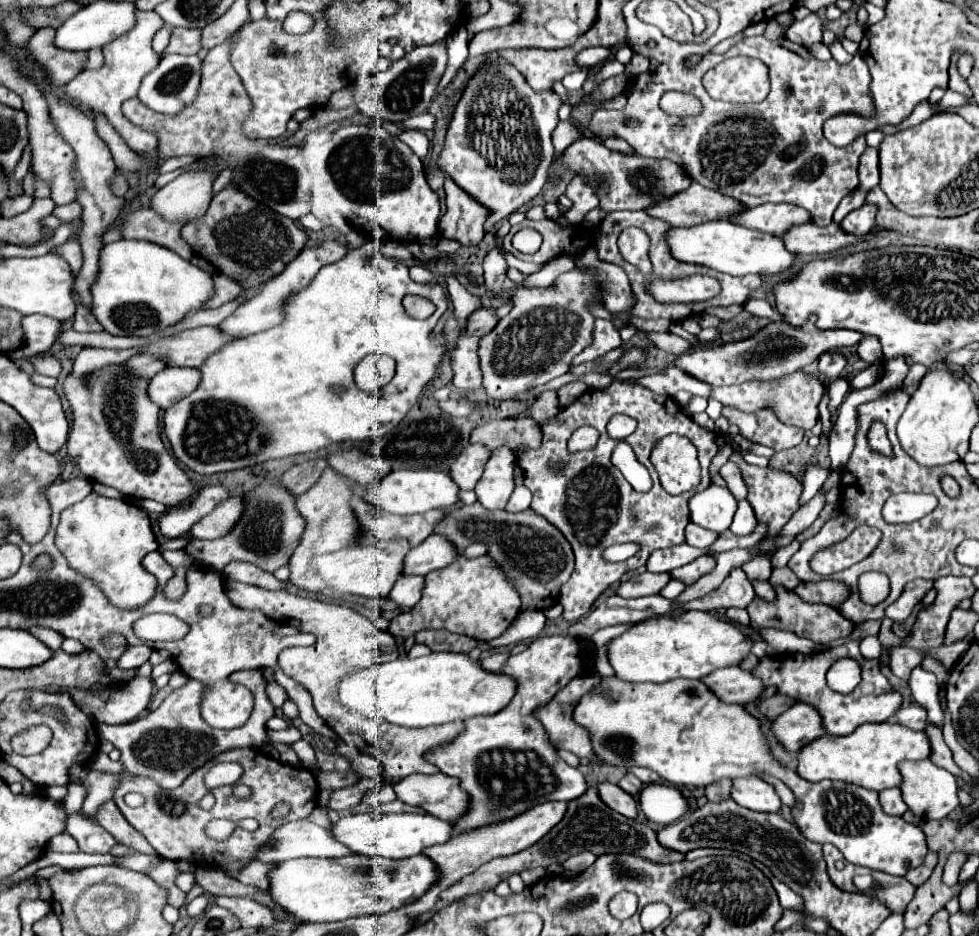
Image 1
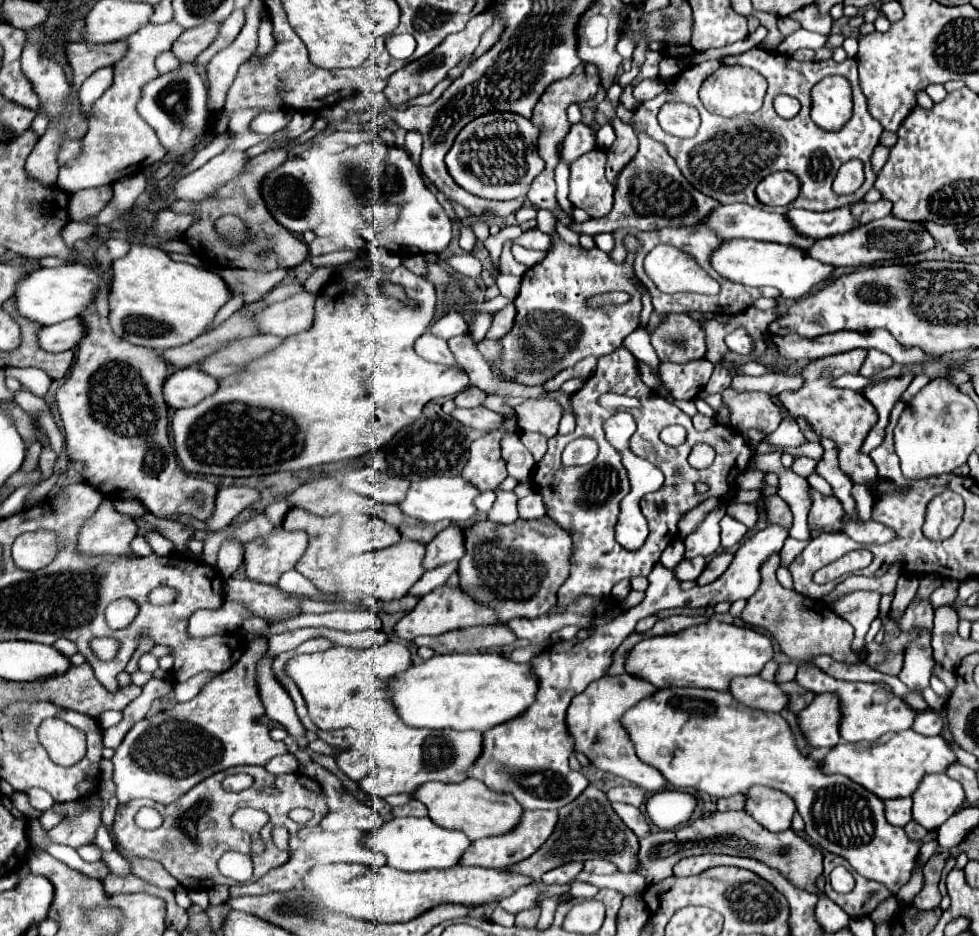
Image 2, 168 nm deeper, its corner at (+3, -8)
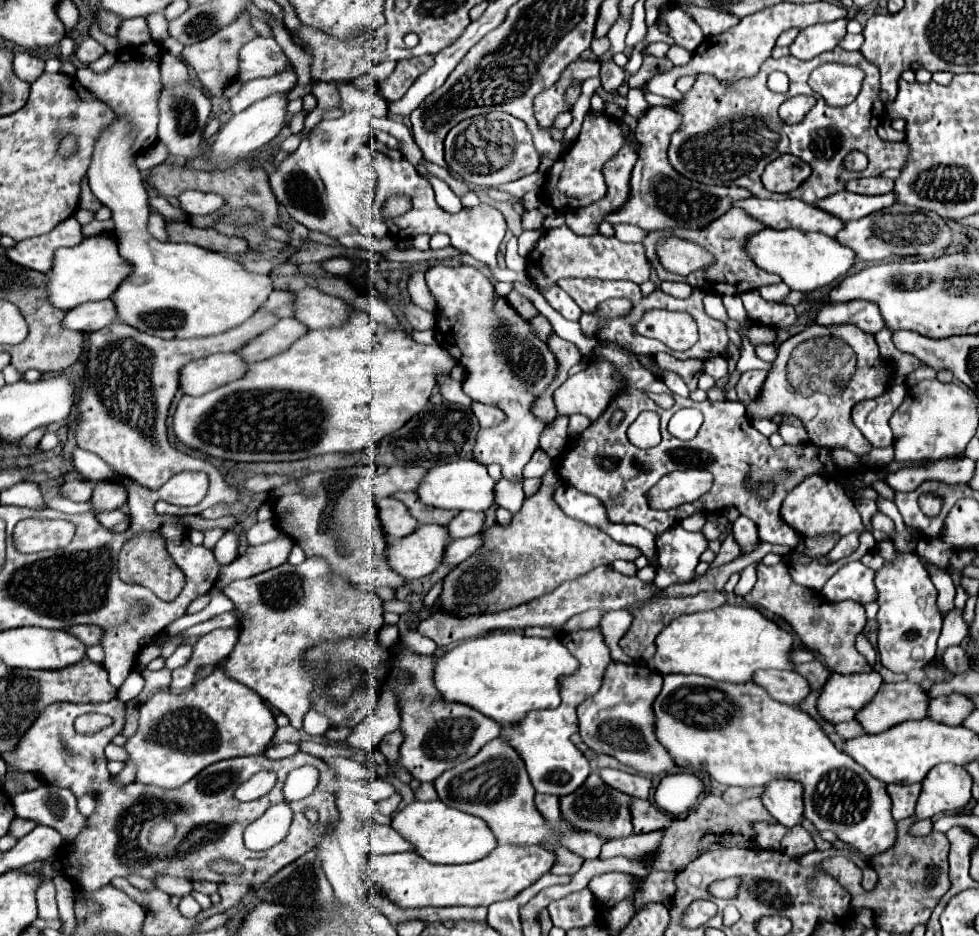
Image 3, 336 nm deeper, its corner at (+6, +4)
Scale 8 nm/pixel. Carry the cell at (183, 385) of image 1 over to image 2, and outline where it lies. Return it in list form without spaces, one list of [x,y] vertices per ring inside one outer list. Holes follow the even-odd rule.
[[[184,368],[174,372],[164,384],[164,398],[166,404],[174,410],[194,406],[206,396],[218,390],[218,380],[204,374],[200,368]]]

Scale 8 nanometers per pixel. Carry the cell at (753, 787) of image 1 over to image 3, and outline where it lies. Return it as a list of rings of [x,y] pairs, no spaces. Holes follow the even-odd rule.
[[[771,780],[759,800],[783,826],[793,828],[803,816],[803,788],[793,780]]]

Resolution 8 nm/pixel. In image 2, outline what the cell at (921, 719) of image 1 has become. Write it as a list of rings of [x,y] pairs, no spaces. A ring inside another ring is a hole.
[[[934,710],[918,714],[916,720],[914,720],[914,726],[912,726],[914,732],[920,732],[924,736],[942,734],[942,728],[944,728],[944,716],[938,714],[938,712],[934,712]]]

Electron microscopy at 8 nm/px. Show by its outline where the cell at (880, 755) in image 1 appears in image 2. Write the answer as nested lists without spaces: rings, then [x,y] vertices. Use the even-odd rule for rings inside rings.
[[[904,730],[892,732],[876,742],[840,742],[824,758],[824,772],[850,776],[860,786],[868,788],[872,794],[886,800],[912,796],[926,774],[946,772],[946,768],[954,762],[956,754],[944,736],[922,736],[914,730]]]

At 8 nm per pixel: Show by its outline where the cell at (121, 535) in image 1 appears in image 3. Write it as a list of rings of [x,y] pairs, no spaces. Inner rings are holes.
[[[101,482],[91,498],[91,504],[95,508],[95,512],[111,512],[117,510],[125,504],[127,500],[127,492],[123,490],[121,484],[117,482]]]

